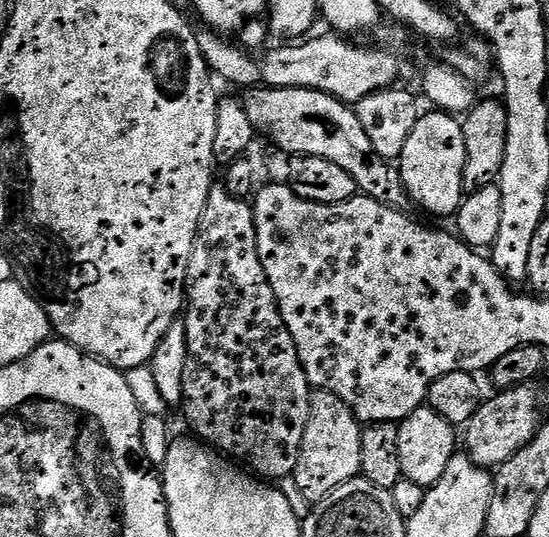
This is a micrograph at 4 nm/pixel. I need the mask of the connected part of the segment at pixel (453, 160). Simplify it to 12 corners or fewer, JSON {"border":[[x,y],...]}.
{"border":[[422,113],[399,159],[405,193],[429,214],[465,201],[461,122]]}

